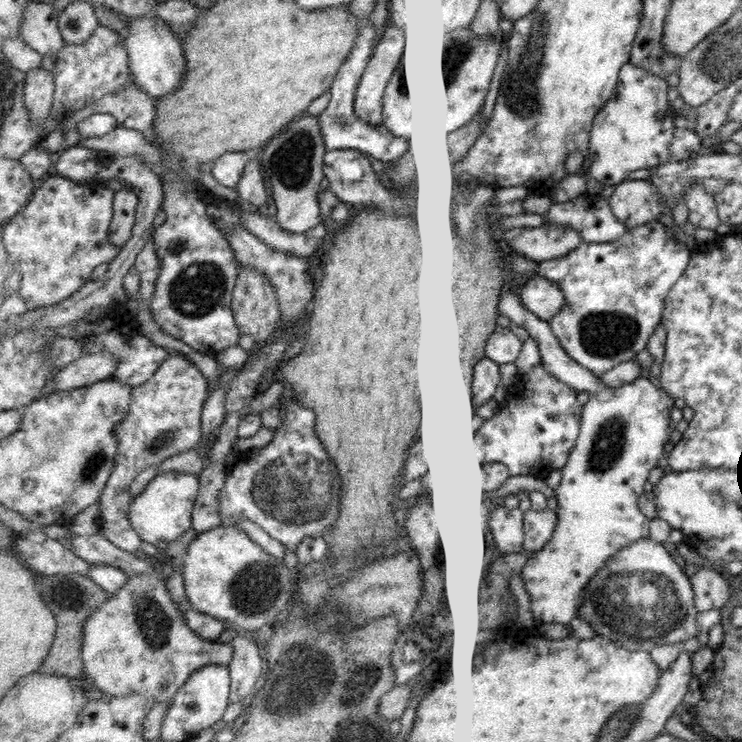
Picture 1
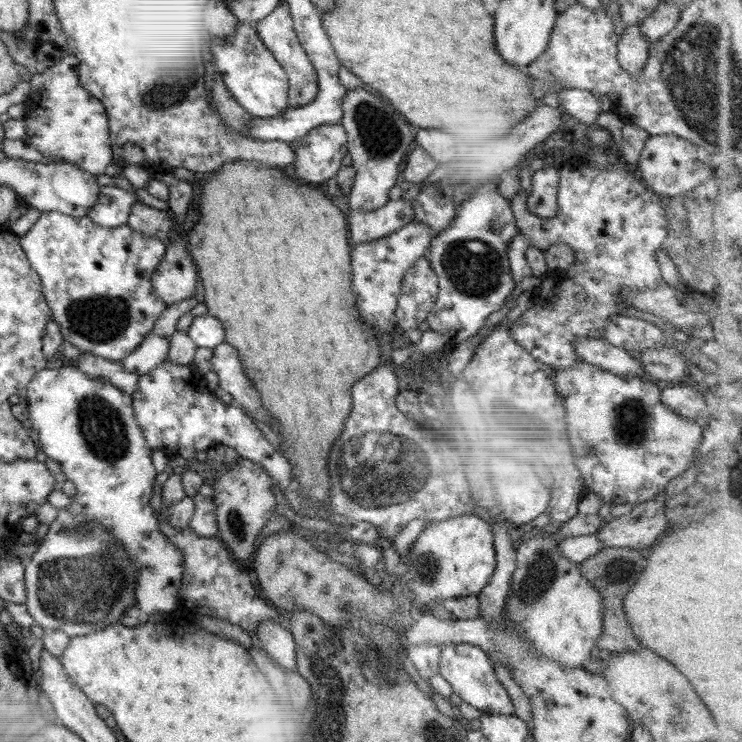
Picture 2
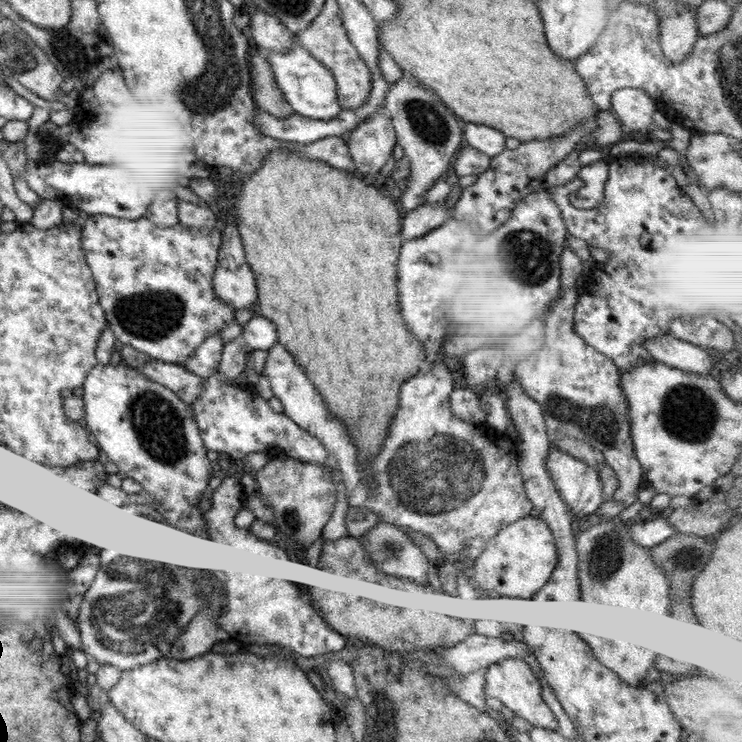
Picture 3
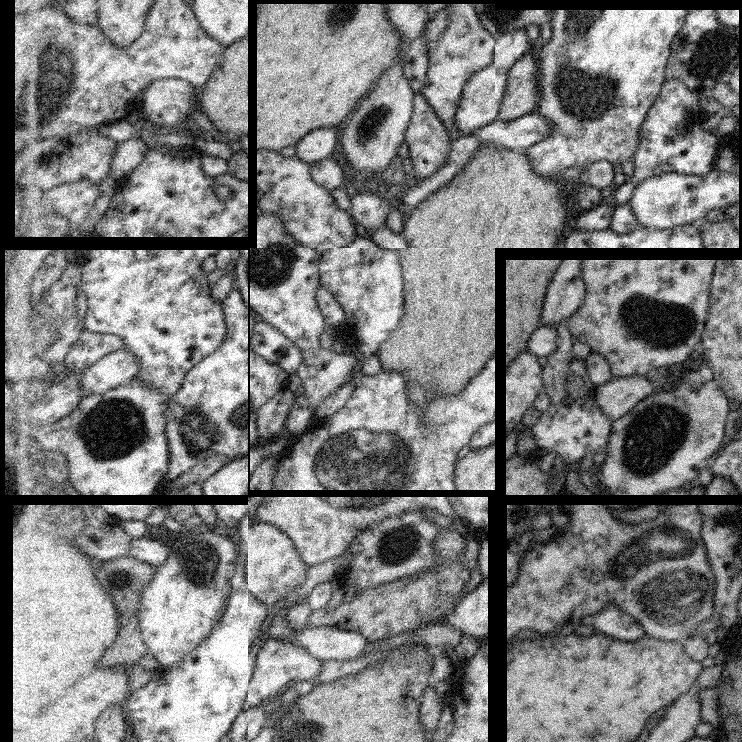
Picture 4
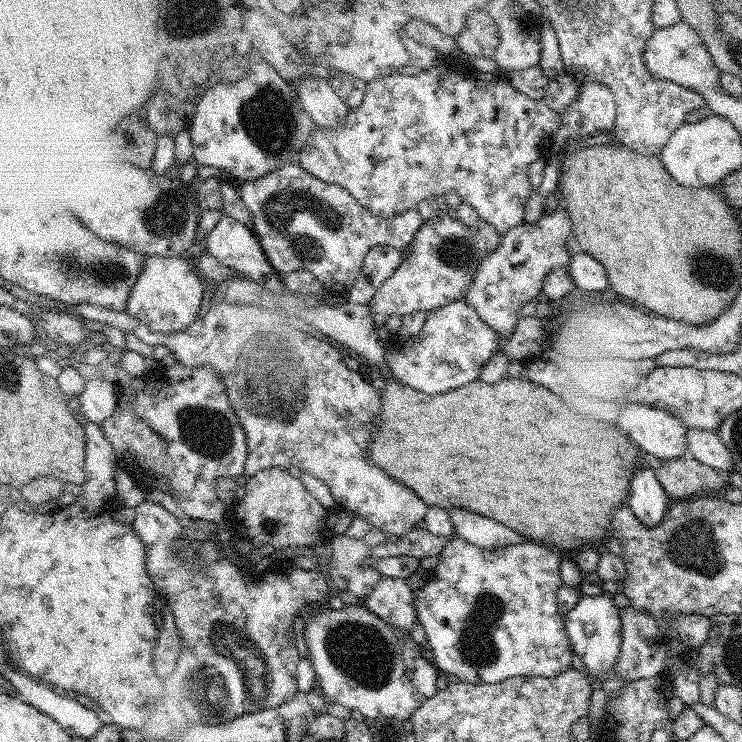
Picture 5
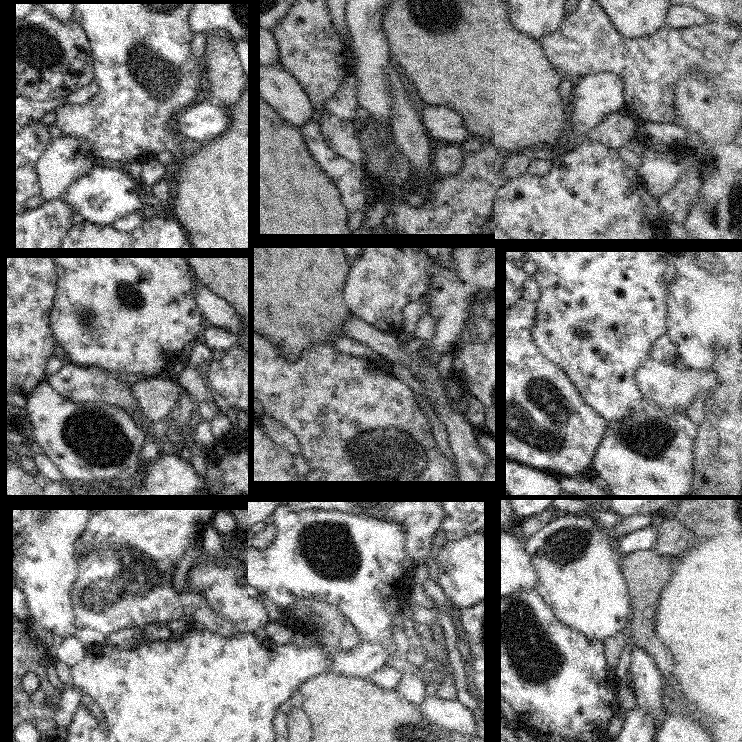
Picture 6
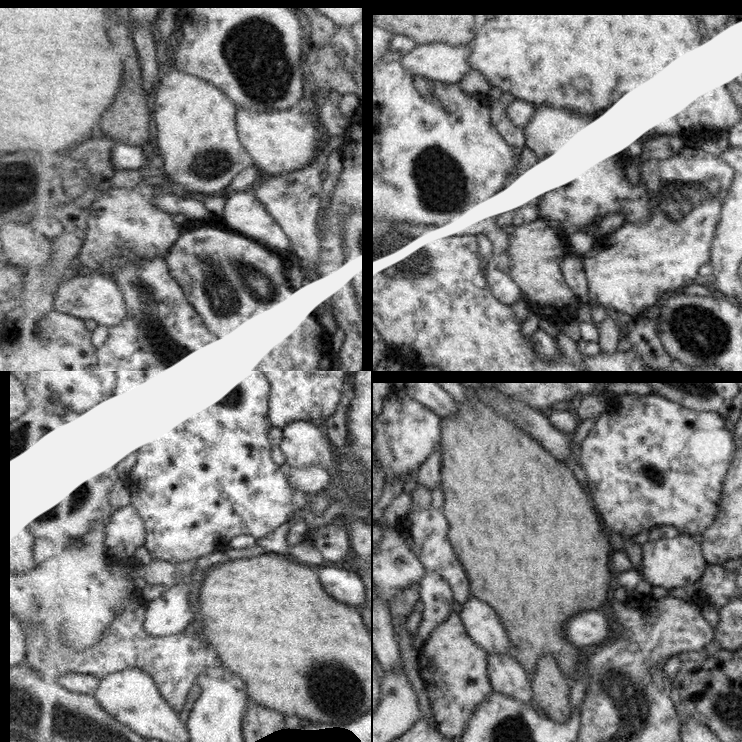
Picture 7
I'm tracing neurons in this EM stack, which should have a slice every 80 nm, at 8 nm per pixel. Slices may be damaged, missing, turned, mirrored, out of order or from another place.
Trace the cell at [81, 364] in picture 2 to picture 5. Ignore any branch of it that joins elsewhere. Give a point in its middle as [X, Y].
[391, 601]

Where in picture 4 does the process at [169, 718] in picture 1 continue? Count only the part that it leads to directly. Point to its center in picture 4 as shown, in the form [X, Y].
[278, 662]

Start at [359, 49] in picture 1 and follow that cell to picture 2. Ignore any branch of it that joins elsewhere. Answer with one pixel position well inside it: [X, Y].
[293, 124]

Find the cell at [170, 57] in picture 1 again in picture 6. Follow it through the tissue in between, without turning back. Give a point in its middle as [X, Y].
[535, 5]

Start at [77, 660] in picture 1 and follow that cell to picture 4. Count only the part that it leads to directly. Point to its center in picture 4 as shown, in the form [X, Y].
[123, 579]

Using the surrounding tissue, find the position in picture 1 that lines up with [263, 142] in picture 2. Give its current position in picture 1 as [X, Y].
[407, 160]

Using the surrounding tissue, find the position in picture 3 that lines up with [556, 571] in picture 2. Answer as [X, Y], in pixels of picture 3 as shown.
[615, 563]

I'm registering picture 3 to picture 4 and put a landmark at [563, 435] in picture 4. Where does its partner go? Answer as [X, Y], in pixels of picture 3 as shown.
[243, 429]

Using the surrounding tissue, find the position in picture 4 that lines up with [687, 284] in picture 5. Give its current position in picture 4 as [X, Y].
[344, 47]

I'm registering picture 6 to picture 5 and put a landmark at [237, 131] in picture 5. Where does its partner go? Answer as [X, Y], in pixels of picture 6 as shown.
[640, 467]

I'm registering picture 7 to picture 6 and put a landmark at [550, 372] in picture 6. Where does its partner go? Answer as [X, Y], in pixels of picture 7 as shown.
[215, 324]

